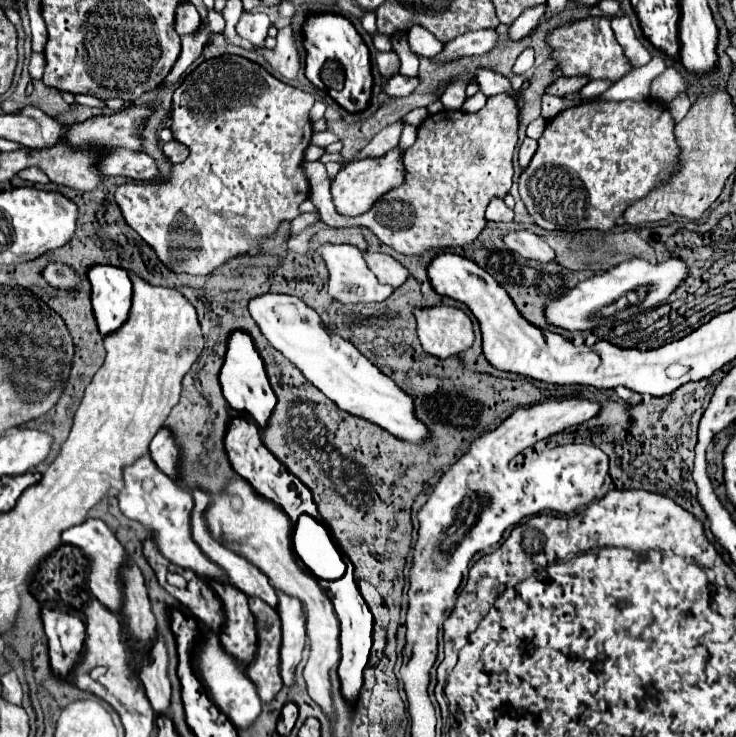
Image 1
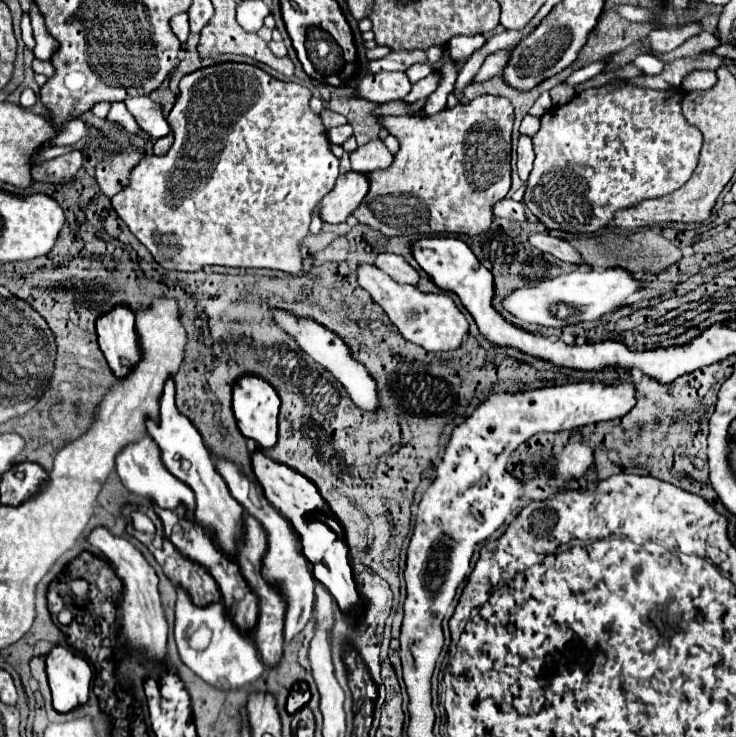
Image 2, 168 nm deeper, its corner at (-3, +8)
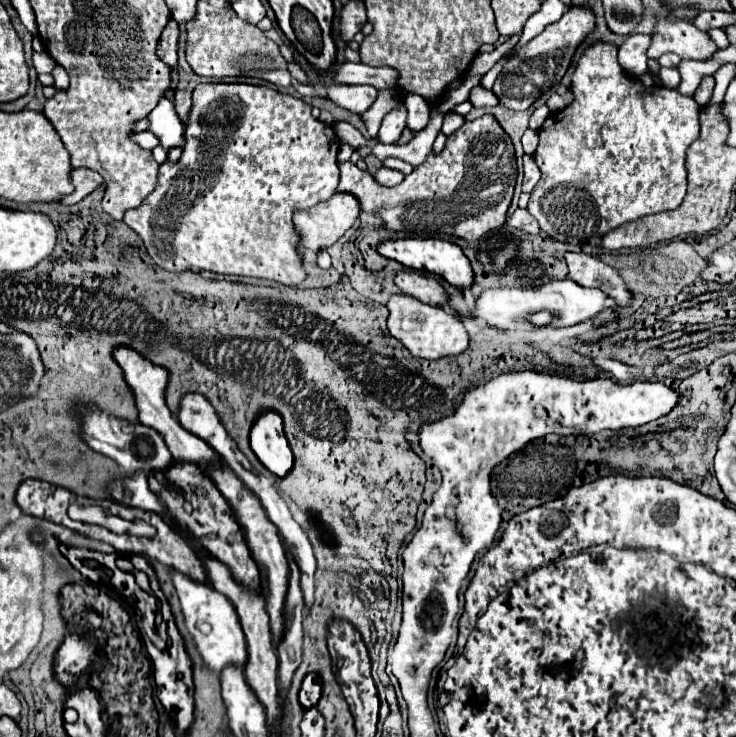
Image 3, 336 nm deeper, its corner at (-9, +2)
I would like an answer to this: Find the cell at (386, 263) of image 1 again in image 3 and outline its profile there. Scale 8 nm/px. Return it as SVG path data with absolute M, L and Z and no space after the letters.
M401 270L395 276L395 284L409 296L425 302L425 304L433 304L433 306L441 306L449 300L449 294L445 292L445 288L433 280L427 278L419 272L411 272L411 270Z

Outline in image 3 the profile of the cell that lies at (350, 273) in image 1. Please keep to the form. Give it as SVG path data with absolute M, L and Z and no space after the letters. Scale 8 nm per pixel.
M407 294L391 296L387 302L387 308L389 308L389 318L387 318L389 334L393 338L397 338L417 358L435 360L435 358L443 358L443 356L457 356L469 344L467 330L465 330L463 322L449 316L441 308L423 304Z

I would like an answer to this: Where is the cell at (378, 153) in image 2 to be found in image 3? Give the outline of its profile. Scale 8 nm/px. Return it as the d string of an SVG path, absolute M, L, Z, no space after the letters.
M381 168L379 172L377 172L377 182L379 184L383 184L383 186L395 186L395 184L399 184L401 180L403 180L405 176L401 174L401 172L397 172L397 170L389 170L389 168Z

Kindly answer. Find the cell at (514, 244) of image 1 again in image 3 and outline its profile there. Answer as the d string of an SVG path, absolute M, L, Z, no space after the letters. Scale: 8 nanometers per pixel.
M569 252L565 254L565 258L569 266L569 280L585 288L601 288L605 294L609 294L611 300L617 302L613 310L623 310L631 304L633 292L629 290L629 286L615 268L607 266L605 262L589 254Z

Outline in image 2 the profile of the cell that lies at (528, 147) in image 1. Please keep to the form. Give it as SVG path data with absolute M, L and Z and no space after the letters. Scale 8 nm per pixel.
M521 136L519 138L519 146L517 146L517 168L519 168L521 180L527 180L529 172L533 168L533 160L535 160L533 142L531 142L529 136Z

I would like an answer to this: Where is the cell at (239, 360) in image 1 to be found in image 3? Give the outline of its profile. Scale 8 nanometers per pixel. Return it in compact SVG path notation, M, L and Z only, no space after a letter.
M273 410L259 414L251 428L251 448L261 464L277 478L285 478L293 468L293 452L283 434L281 416Z

